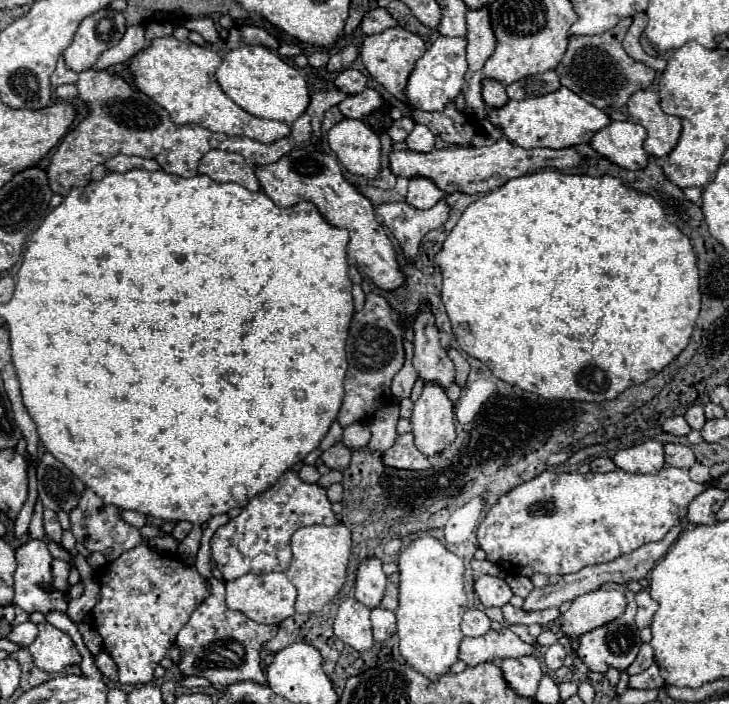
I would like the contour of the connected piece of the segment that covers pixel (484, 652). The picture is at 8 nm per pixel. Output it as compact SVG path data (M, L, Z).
M502 628L498 632L490 630L478 638L464 638L458 658L466 662L466 666L478 666L496 658L518 658L532 652L534 646L522 642L510 628Z

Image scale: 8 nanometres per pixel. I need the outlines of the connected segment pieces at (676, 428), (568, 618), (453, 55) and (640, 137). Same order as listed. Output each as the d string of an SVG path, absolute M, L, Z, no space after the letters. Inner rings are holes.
M674 416L674 418L668 418L664 424L662 424L664 432L668 434L674 434L674 436L688 436L690 434L690 426L686 424L686 420L682 416Z
M596 590L578 596L570 610L560 616L560 632L564 636L582 636L604 626L624 614L626 598L618 590Z
M438 36L434 44L424 52L424 56L416 62L414 72L408 80L408 100L412 108L420 110L444 110L444 106L458 96L464 84L466 74L466 38L450 38L450 36Z
M630 120L612 122L592 136L590 146L620 168L642 170L648 162L648 154L642 148L644 138L646 130L640 124Z

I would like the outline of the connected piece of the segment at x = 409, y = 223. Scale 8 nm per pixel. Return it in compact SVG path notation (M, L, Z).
M440 200L430 210L418 210L406 202L394 202L394 204L378 206L376 212L384 218L384 226L398 240L398 244L406 256L406 262L412 264L418 256L422 236L430 230L440 228L446 222L448 204L444 200Z

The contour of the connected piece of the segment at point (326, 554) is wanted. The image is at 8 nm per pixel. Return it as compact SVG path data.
M344 524L304 526L294 532L290 546L294 556L286 576L298 588L296 612L320 612L344 586L350 558L350 530Z

